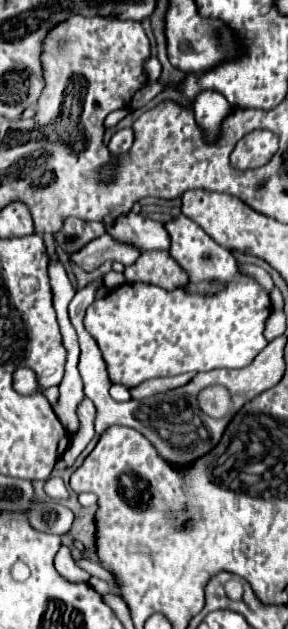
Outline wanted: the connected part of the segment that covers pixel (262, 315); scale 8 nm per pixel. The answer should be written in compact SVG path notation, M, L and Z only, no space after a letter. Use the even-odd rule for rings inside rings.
M180 214L178 218L166 224L166 230L172 238L170 254L178 262L178 266L186 270L188 282L190 284L220 282L222 290L212 296L204 296L204 294L190 292L186 286L180 286L174 292L164 292L158 286L136 282L136 284L122 284L114 288L106 298L94 300L88 306L86 316L84 316L84 326L94 336L94 340L98 342L102 350L110 380L126 388L134 388L142 384L144 380L160 378L160 376L204 372L204 370L214 370L214 368L244 368L268 344L268 340L264 338L264 328L272 312L270 294L252 276L246 276L244 272L240 272L238 262L232 256L232 252L216 244L190 218Z

